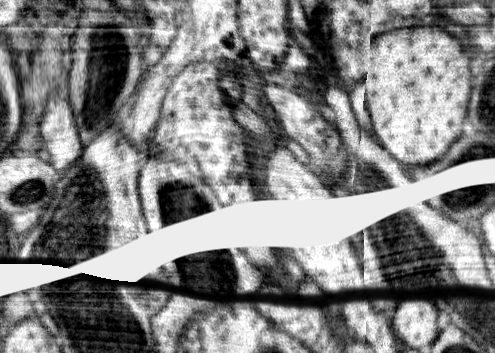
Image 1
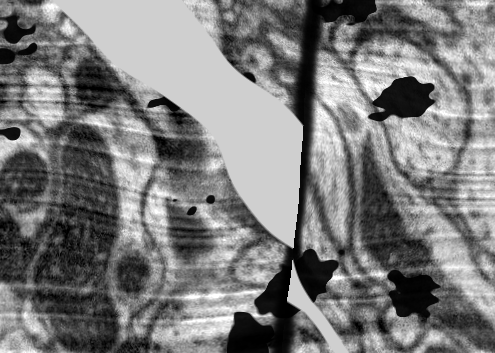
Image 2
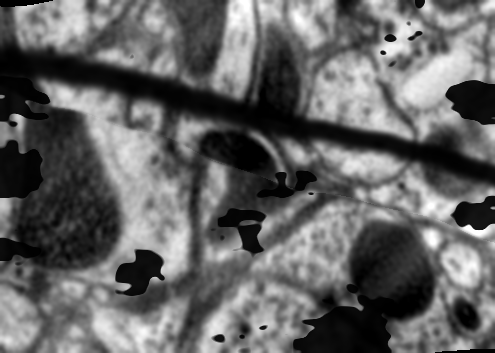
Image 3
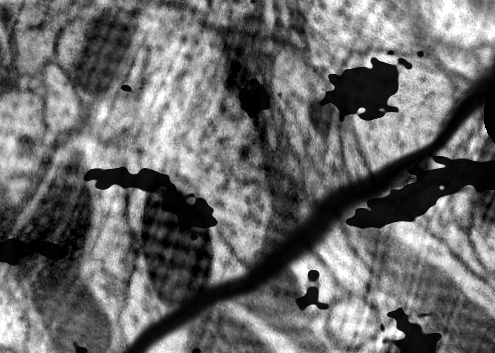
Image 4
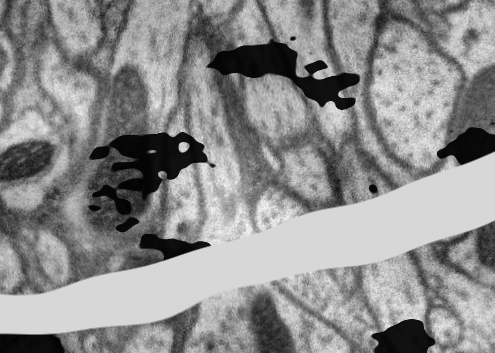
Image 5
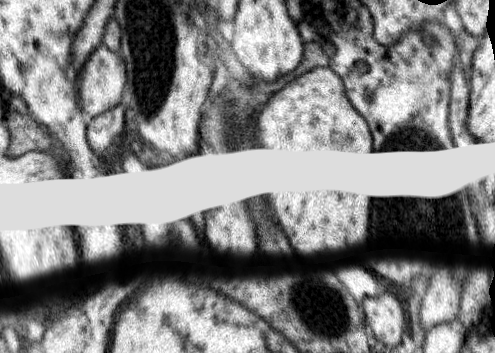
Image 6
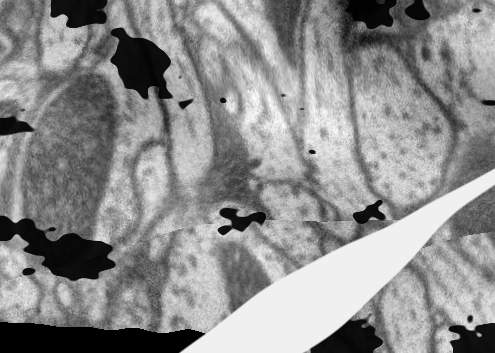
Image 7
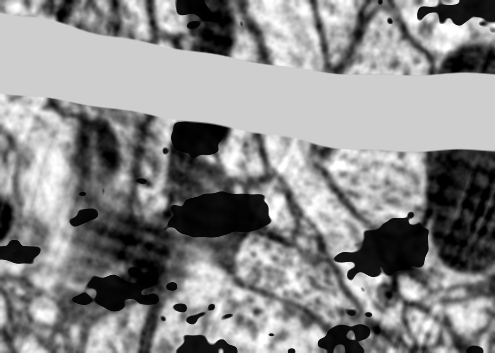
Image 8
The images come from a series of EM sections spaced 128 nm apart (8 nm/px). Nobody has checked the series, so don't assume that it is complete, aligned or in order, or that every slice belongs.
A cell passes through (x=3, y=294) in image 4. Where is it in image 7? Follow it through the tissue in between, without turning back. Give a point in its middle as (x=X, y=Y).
(x=16, y=302)

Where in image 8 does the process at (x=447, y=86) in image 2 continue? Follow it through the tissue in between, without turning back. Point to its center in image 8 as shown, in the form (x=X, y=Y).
(x=379, y=163)

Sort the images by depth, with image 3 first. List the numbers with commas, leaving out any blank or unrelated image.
3, 6, 8, 5, 7, 2, 1, 4

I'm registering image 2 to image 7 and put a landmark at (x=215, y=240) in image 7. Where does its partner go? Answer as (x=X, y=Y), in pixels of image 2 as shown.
(x=204, y=296)

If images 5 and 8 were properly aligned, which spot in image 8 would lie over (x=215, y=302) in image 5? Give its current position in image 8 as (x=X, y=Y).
(x=176, y=295)

